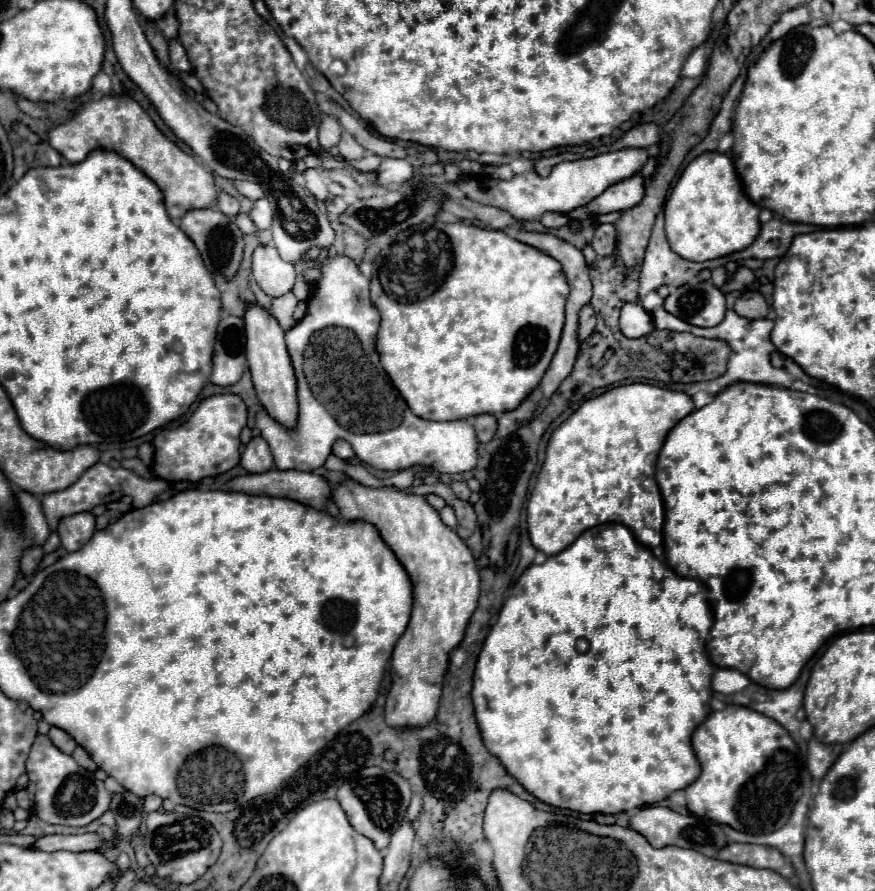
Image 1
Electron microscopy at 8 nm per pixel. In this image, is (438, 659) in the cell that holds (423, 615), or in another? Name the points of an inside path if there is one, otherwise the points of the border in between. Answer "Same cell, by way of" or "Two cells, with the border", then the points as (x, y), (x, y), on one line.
Same cell, by way of (419, 638)

